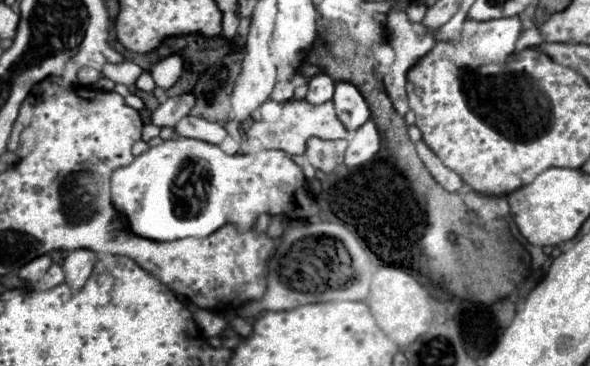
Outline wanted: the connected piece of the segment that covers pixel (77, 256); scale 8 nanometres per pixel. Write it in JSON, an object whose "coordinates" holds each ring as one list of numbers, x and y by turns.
{"coordinates":[[89,249,69,251,63,261,65,283,69,283,69,287,73,287,73,291,79,291,87,283,89,275,93,273,95,261,97,261,97,253,89,251]]}

